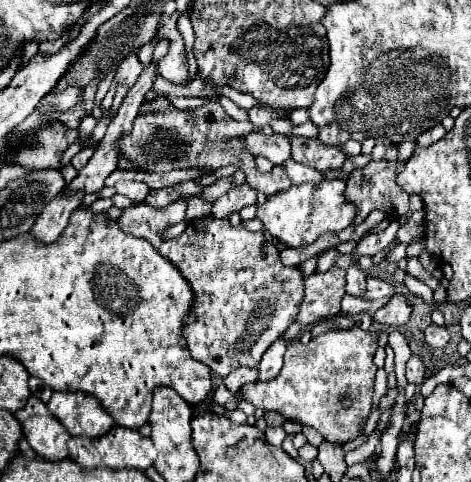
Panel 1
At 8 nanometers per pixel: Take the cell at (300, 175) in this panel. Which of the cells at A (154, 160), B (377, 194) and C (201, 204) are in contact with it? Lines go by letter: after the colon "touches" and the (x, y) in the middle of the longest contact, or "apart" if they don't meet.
A: touches (287, 173)
B: apart
C: apart

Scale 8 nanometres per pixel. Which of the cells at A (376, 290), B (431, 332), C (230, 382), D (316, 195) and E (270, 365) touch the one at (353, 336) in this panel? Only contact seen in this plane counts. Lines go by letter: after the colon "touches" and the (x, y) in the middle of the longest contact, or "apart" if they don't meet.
A: apart
B: apart
C: touches (246, 383)
D: apart
E: touches (280, 369)

